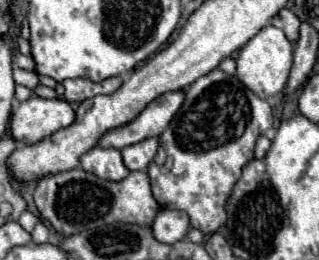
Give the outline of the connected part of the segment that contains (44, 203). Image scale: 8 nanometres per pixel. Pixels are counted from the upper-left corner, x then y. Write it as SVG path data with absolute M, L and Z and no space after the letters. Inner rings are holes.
M82 168L40 178L34 192L34 204L40 216L50 222L52 228L62 236L72 236L90 228L116 222L148 228L152 226L154 216L160 210L160 206L152 198L146 172L130 172L124 180L110 182L88 174Z

